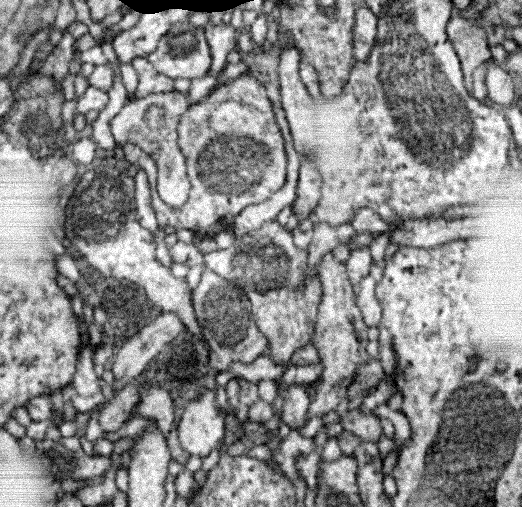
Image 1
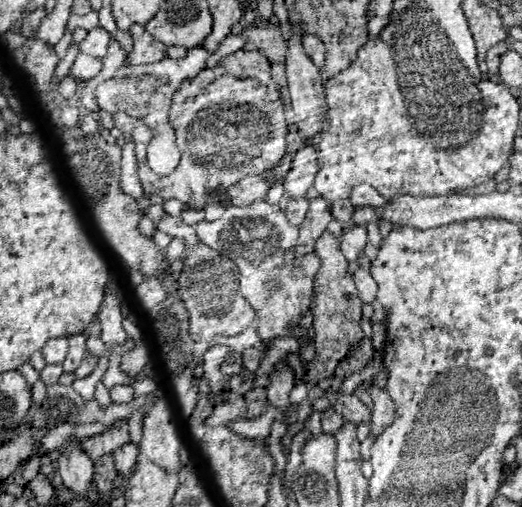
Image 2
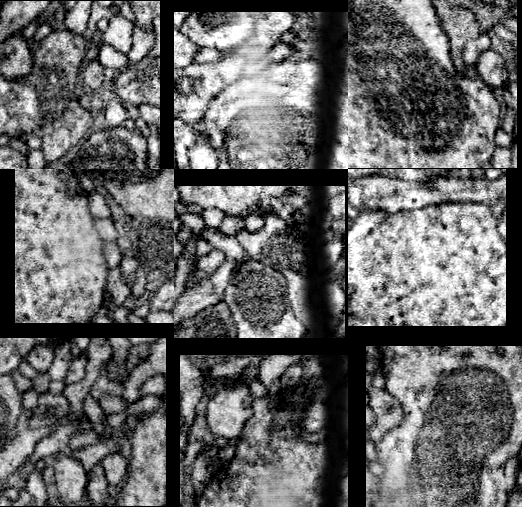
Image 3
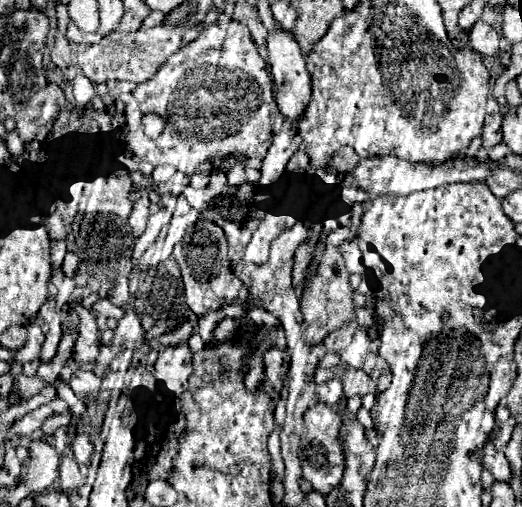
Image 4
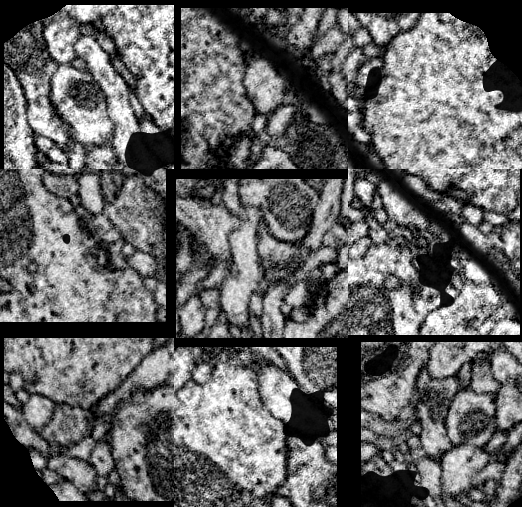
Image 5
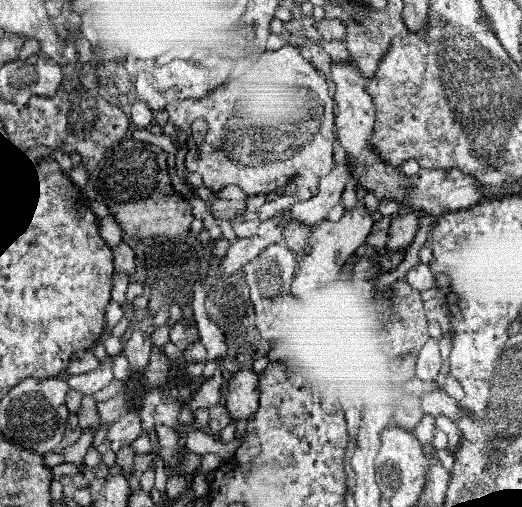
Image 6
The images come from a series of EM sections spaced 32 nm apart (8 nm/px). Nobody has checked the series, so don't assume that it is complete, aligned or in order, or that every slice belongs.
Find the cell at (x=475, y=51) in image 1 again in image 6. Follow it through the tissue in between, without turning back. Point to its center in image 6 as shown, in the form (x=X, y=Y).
(x=507, y=18)

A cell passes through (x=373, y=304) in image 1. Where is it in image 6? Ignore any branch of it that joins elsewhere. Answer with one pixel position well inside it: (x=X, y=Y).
(x=420, y=277)

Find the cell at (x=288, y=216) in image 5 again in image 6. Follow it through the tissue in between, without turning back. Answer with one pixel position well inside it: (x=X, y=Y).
(x=270, y=278)

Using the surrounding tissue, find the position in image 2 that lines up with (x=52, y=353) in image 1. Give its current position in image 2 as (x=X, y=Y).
(x=77, y=293)

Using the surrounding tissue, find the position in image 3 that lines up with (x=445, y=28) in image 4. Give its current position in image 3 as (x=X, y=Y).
(x=450, y=59)

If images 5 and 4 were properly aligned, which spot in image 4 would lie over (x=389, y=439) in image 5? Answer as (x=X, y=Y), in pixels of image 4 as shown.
(x=249, y=8)

